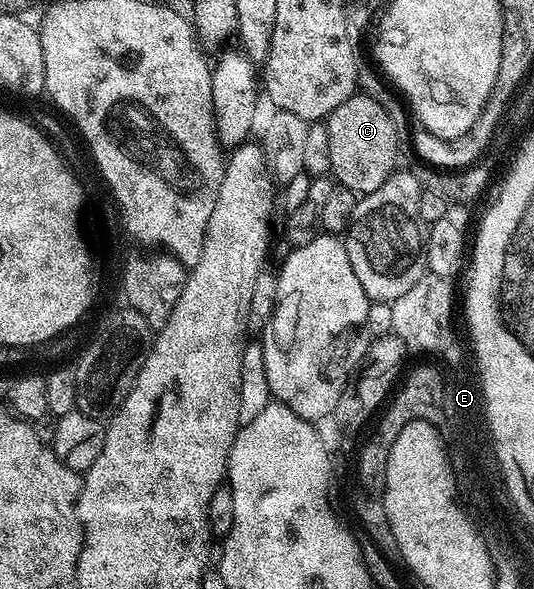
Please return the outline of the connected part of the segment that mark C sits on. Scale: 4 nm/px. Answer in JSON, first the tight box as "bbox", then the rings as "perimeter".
{"bbox":[326,92,400,196],"perimeter":[[[357,92],[351,94],[345,102],[338,104],[334,112],[326,119],[330,136],[330,171],[331,177],[341,186],[352,190],[357,196],[363,196],[382,188],[393,170],[397,169],[396,153],[400,150],[400,134],[396,131],[396,122],[388,115],[388,110],[376,98]]]}

